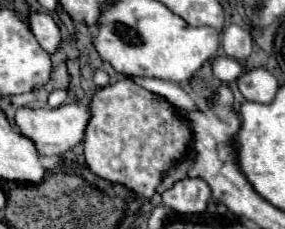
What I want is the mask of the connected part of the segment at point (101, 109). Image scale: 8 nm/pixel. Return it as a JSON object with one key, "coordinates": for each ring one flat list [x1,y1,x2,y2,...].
{"coordinates":[[129,78,99,88,91,100,91,120,85,130,85,162,101,178,119,182,143,198,151,198,163,172,187,154,191,126,163,96,147,92]]}

